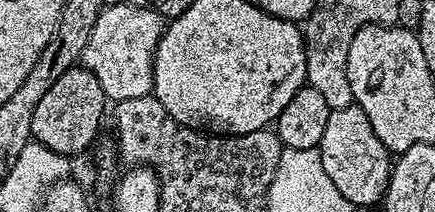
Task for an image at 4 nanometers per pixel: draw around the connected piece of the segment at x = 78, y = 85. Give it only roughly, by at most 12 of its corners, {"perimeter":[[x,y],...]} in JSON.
{"perimeter":[[65,70],[33,110],[34,143],[75,158],[103,118],[101,82]]}

